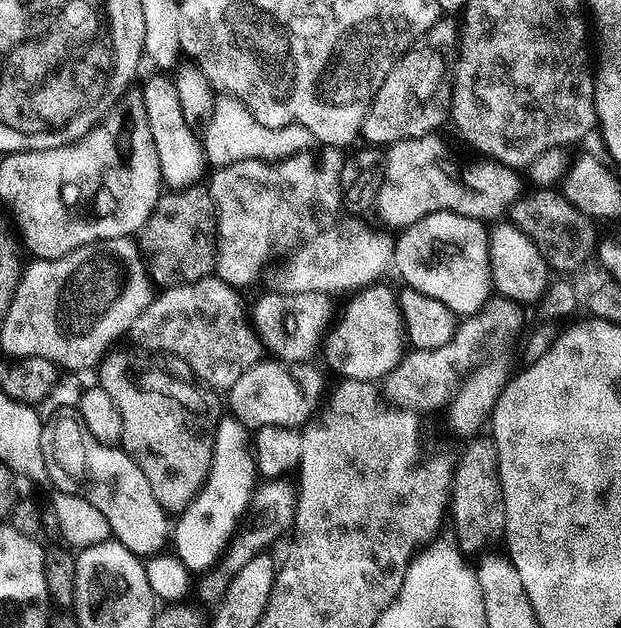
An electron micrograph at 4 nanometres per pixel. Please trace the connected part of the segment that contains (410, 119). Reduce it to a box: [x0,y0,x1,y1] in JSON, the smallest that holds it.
[361,16,460,148]

